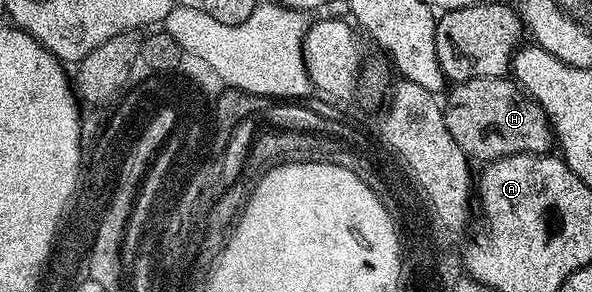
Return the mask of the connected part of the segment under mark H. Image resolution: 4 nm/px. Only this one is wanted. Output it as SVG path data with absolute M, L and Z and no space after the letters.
M511 78L471 79L457 83L451 89L452 92L447 92L448 100L445 98L442 103L444 124L450 137L454 137L464 154L473 160L491 161L511 155L546 155L553 150L554 136L548 123L548 114L530 96L524 94Z

